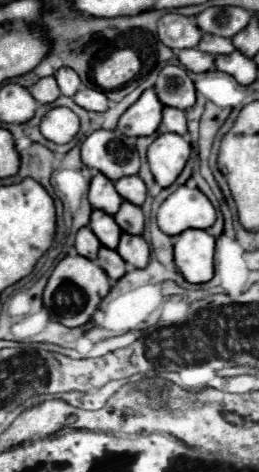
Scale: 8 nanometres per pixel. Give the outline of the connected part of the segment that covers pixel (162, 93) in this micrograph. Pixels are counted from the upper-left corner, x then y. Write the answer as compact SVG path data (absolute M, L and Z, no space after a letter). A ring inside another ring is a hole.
M165 66L153 90L163 106L173 106L179 110L189 110L195 106L193 82L181 66Z

